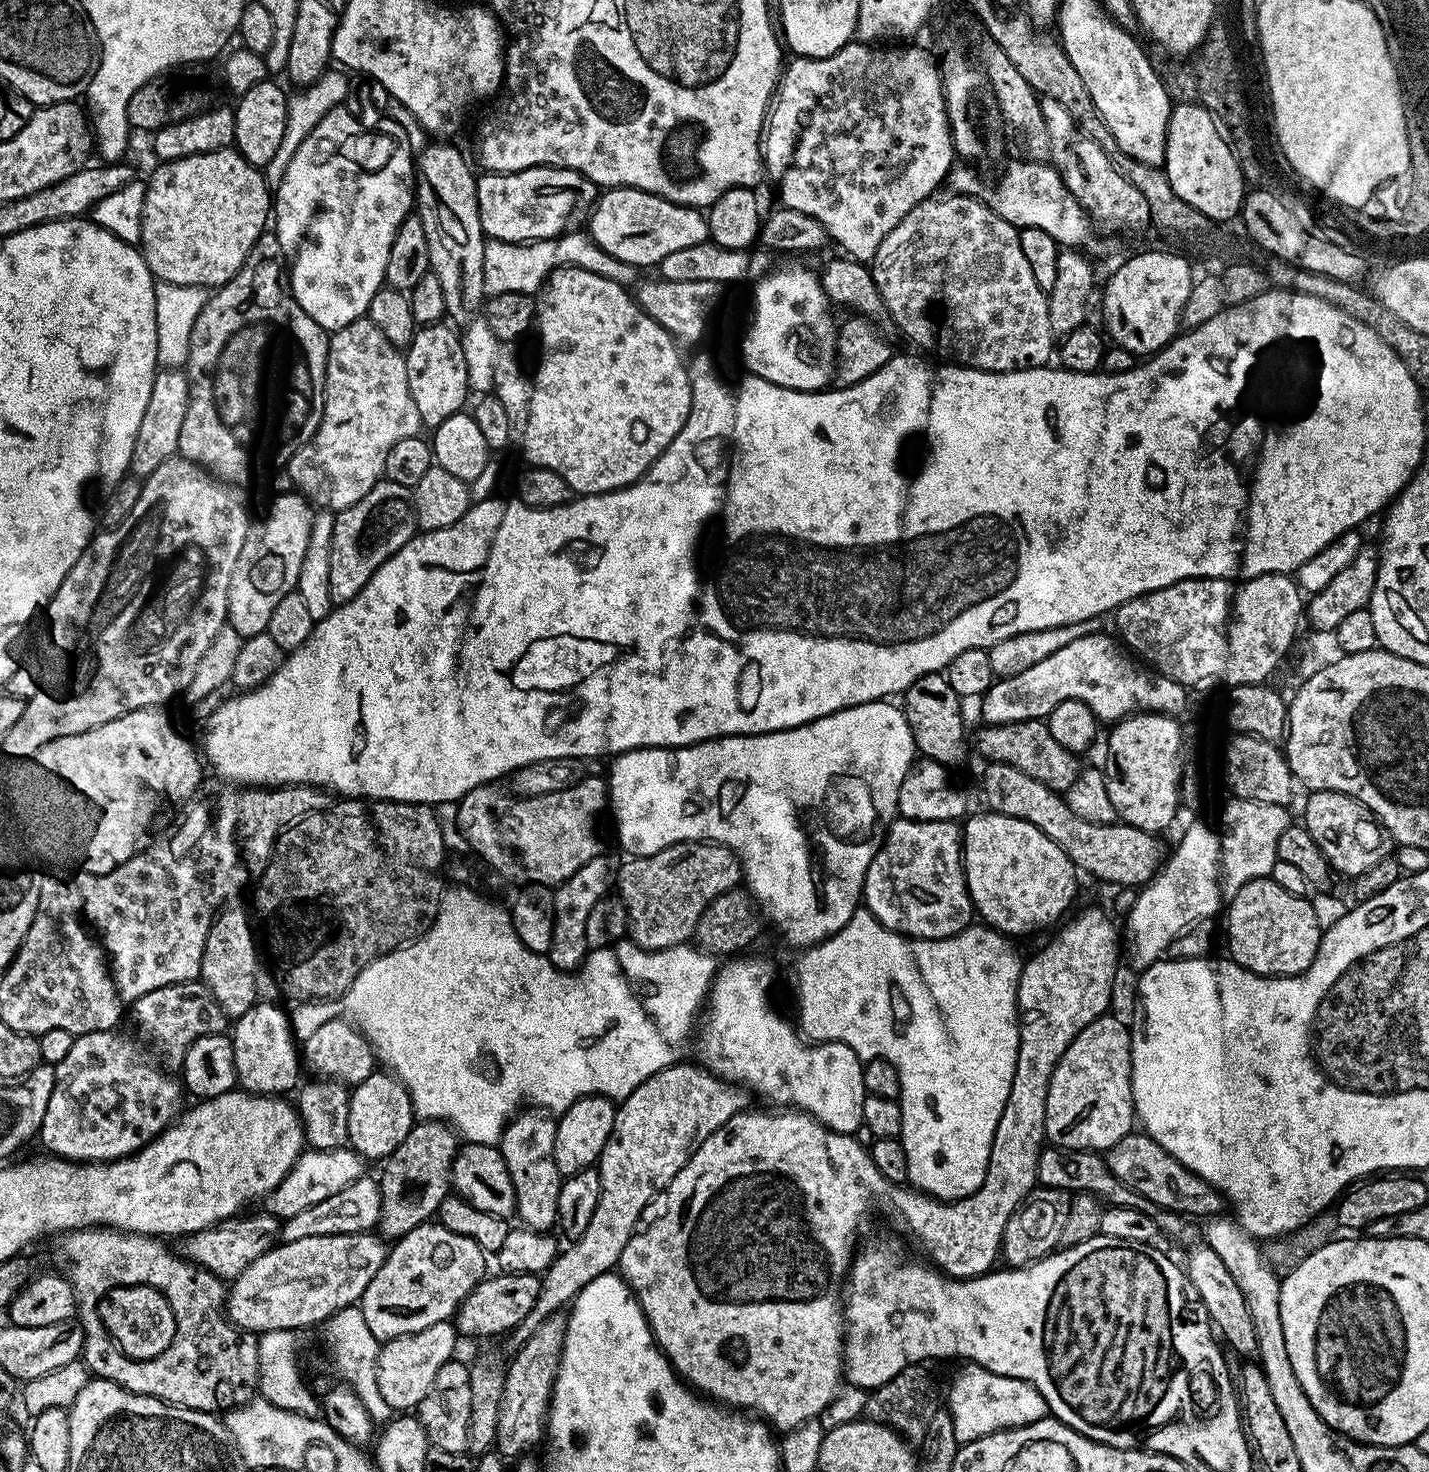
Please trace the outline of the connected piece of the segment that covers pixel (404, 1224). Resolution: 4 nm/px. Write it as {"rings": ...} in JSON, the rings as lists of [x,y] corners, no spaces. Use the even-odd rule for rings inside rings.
{"rings":[[[426,1120],[413,1123],[410,1134],[383,1161],[384,1168],[378,1175],[380,1188],[380,1221],[378,1232],[381,1237],[399,1238],[420,1224],[429,1223],[435,1217],[442,1198],[450,1195],[450,1173],[452,1161],[458,1151],[458,1136],[447,1123]]]}

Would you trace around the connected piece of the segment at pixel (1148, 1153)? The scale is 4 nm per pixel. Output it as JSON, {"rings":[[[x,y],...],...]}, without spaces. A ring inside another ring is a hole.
{"rings":[[[1133,1130],[1118,1142],[1114,1142],[1114,1146],[1107,1149],[1106,1163],[1115,1183],[1125,1184],[1131,1192],[1146,1198],[1157,1209],[1174,1212],[1185,1218],[1216,1218],[1226,1208],[1226,1201],[1217,1188],[1198,1178],[1186,1166],[1182,1166],[1182,1162],[1162,1150],[1162,1146],[1158,1146],[1158,1142],[1151,1140],[1143,1131]]]}

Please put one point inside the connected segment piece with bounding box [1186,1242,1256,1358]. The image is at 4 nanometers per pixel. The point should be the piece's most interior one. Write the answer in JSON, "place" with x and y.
{"place":[1216,1289]}

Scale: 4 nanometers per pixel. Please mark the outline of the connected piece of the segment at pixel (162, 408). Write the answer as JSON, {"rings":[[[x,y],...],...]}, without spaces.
{"rings":[[[180,370],[157,371],[150,402],[146,402],[146,414],[142,414],[142,423],[138,426],[138,438],[134,438],[134,450],[128,463],[131,475],[147,478],[154,474],[154,470],[158,470],[158,466],[162,466],[162,462],[179,453],[182,422],[186,419],[187,405],[187,375]]]}

